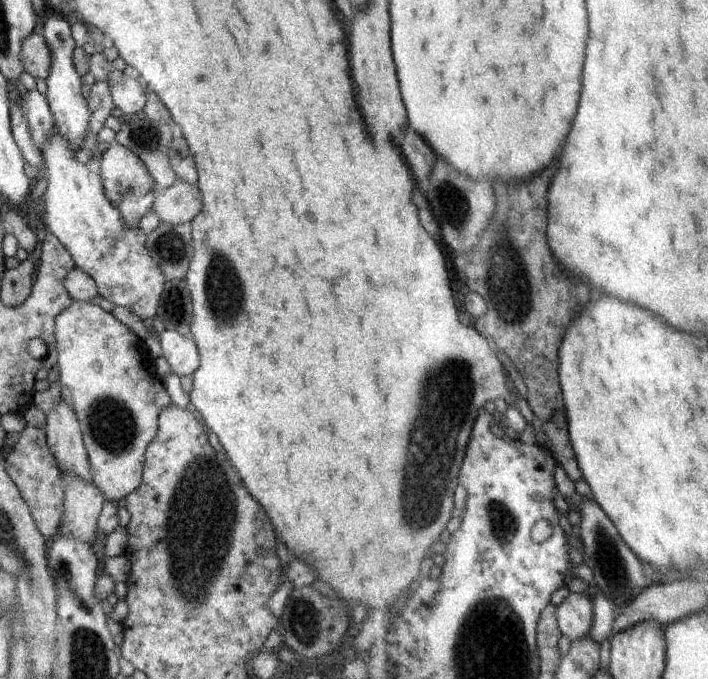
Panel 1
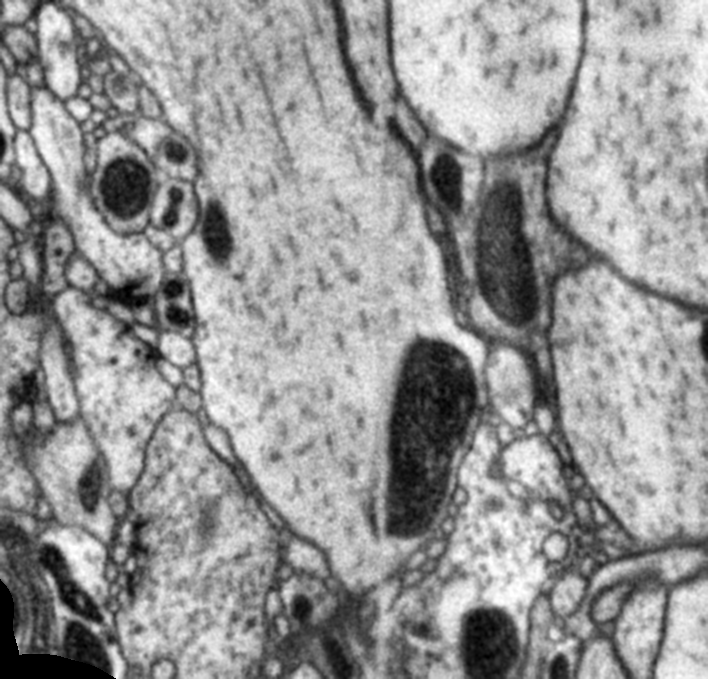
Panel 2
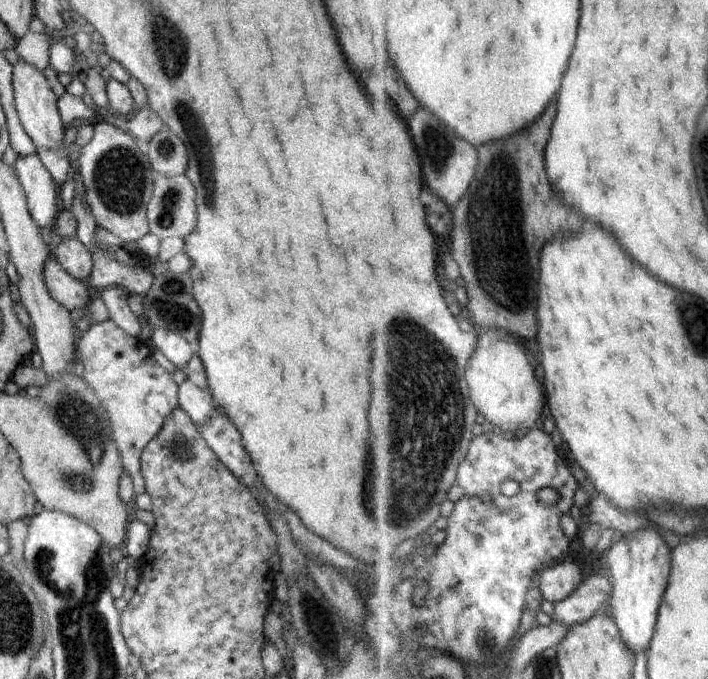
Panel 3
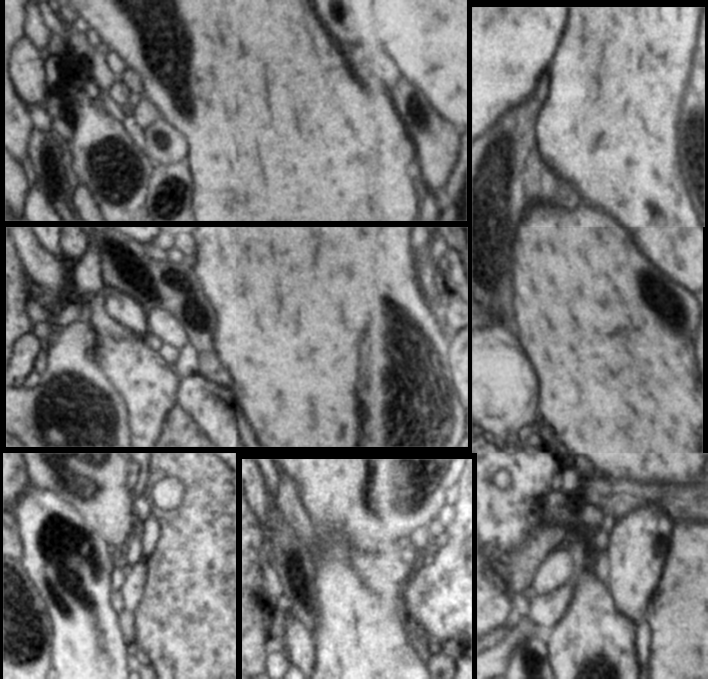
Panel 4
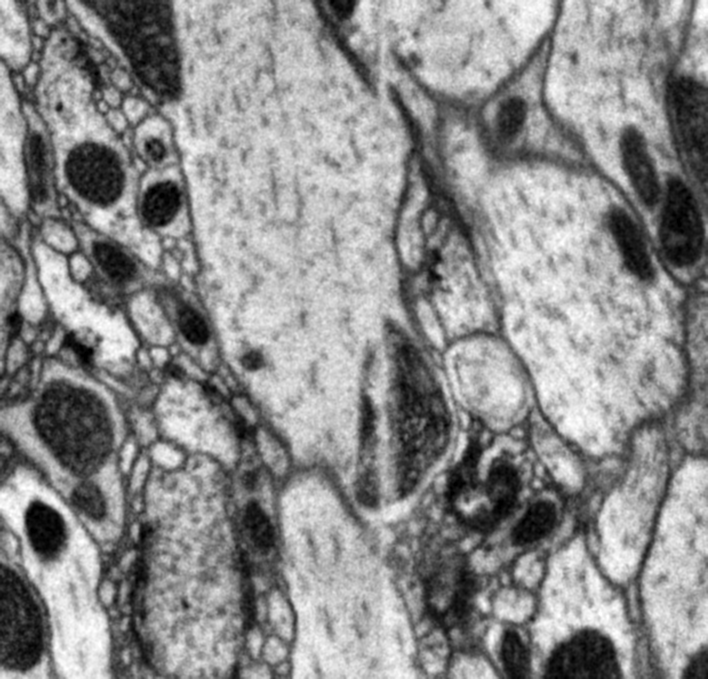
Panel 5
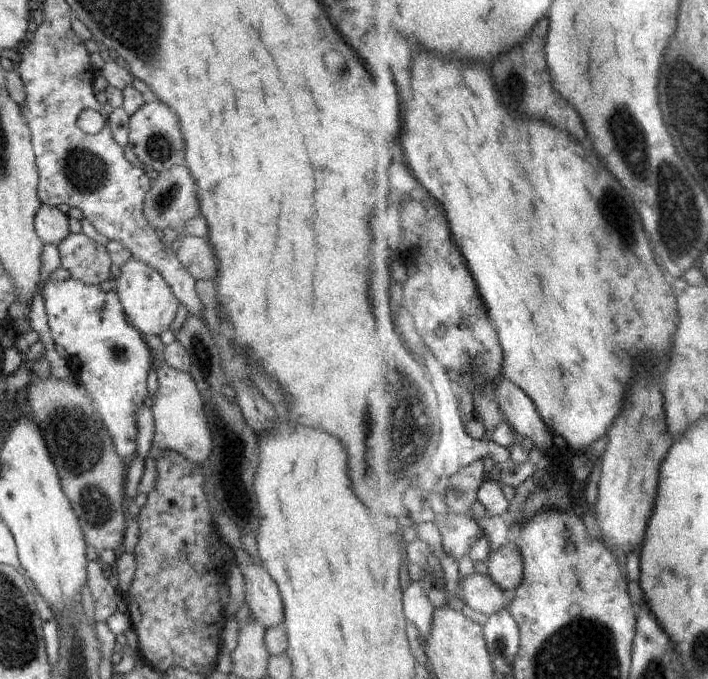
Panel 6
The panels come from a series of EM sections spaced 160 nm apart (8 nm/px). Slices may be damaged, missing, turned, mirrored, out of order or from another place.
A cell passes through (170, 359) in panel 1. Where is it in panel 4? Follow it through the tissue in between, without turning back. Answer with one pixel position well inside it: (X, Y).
(159, 322)

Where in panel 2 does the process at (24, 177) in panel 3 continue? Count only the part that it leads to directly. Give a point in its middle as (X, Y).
(36, 180)

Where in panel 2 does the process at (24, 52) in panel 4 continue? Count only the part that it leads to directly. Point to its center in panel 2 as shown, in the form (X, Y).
(133, 268)

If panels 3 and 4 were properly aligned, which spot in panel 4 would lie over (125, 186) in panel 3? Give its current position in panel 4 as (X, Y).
(129, 180)

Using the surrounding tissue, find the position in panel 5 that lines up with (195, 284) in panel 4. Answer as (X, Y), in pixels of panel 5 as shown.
(190, 290)

